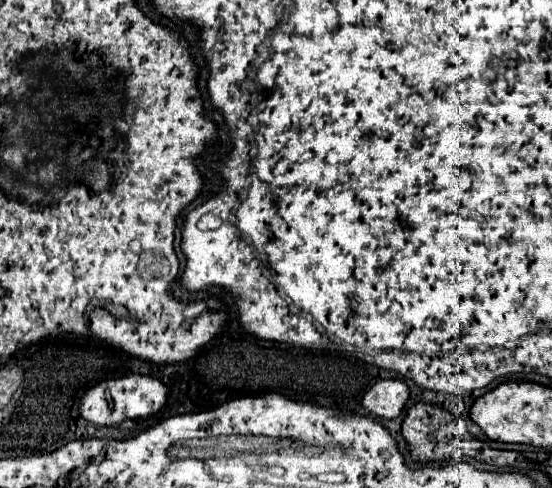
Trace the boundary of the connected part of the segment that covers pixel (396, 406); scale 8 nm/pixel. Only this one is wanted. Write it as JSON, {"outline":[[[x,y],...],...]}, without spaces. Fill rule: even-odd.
{"outline":[[[399,378],[379,380],[363,398],[363,406],[381,418],[397,418],[409,400],[409,386]]]}

